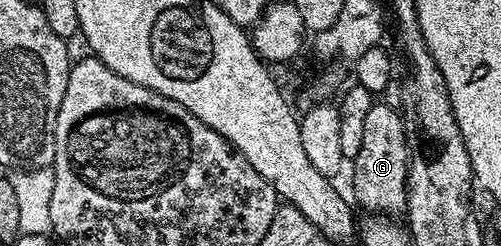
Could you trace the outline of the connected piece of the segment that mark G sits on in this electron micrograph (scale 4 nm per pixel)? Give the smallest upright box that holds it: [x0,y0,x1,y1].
[351,102,409,217]

